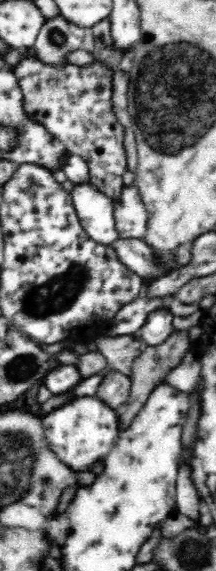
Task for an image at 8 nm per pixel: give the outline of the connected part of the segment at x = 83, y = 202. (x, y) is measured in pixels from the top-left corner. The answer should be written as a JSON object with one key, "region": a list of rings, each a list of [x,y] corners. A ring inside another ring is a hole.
{"region":[[[92,183],[75,185],[70,191],[79,221],[96,242],[111,245],[119,237],[114,226],[112,199]]]}

